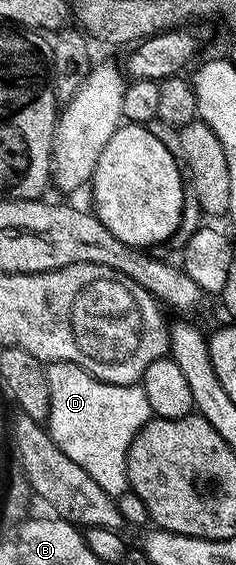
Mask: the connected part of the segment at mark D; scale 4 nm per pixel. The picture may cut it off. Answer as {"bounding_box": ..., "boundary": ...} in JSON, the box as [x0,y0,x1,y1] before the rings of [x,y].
{"bounding_box":[46,361,153,498],"boundary":[[[54,361],[47,366],[50,383],[50,415],[46,432],[78,467],[82,467],[110,496],[119,498],[129,488],[126,466],[128,448],[140,428],[153,416],[139,384],[111,385],[93,377],[83,365]]]}

